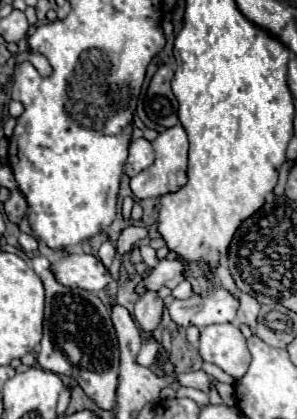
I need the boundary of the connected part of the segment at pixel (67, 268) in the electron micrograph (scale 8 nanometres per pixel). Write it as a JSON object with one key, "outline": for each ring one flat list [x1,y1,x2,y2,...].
{"outline":[[64,253,50,269,58,283,72,289,102,291,108,283,112,283,112,277,104,269,102,261,88,253]]}

